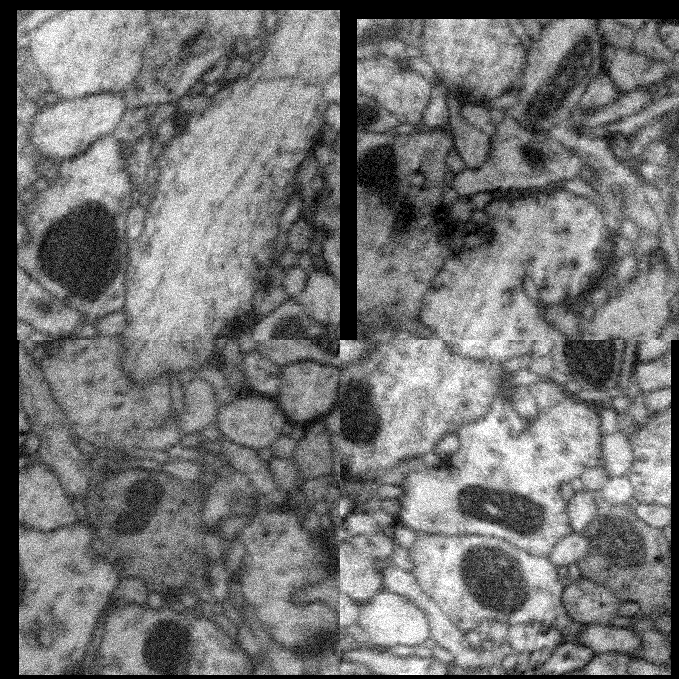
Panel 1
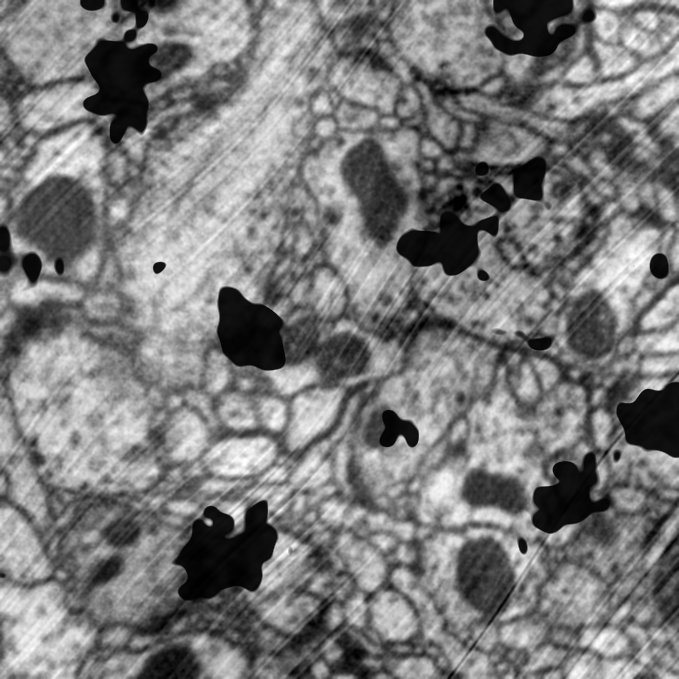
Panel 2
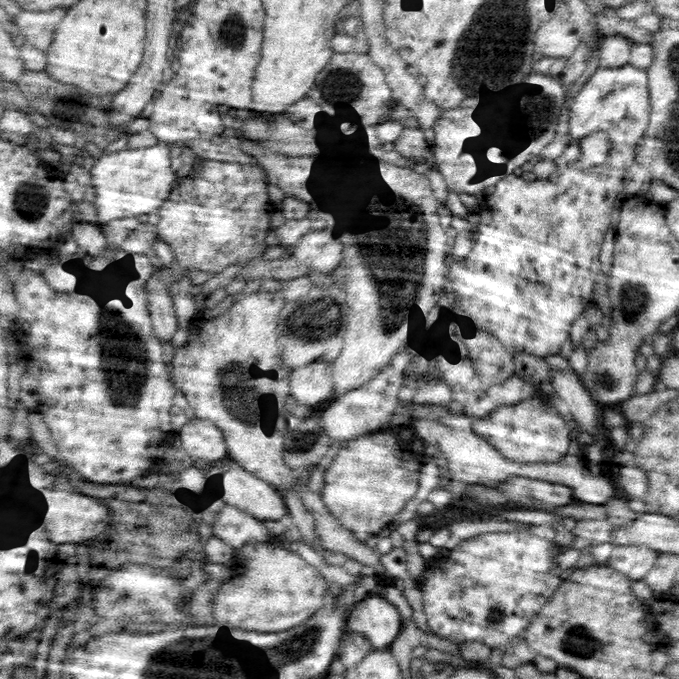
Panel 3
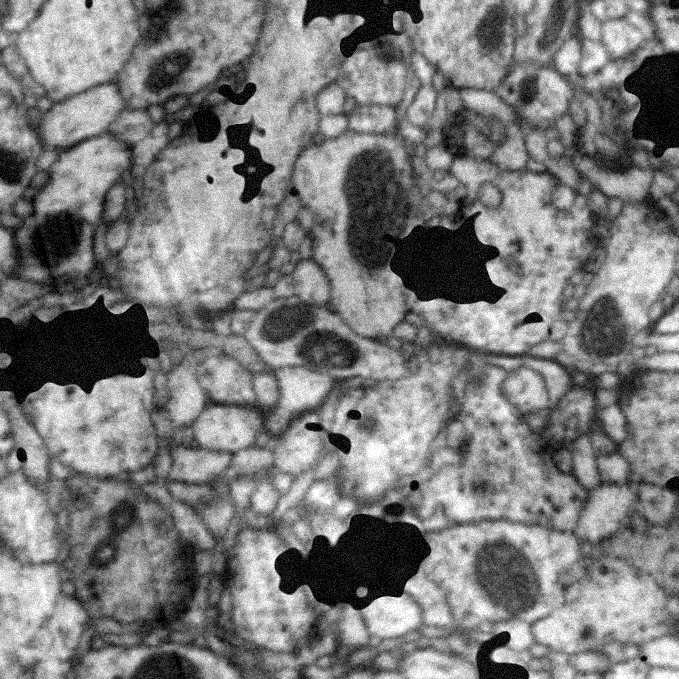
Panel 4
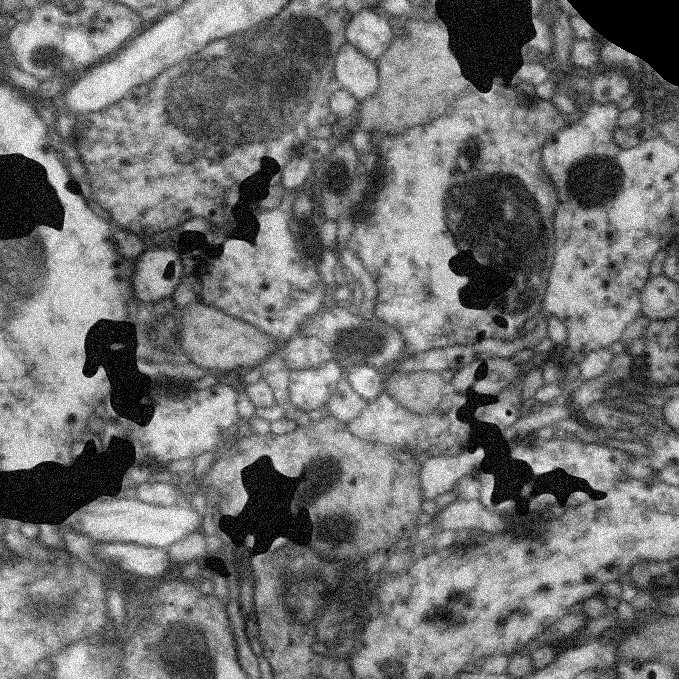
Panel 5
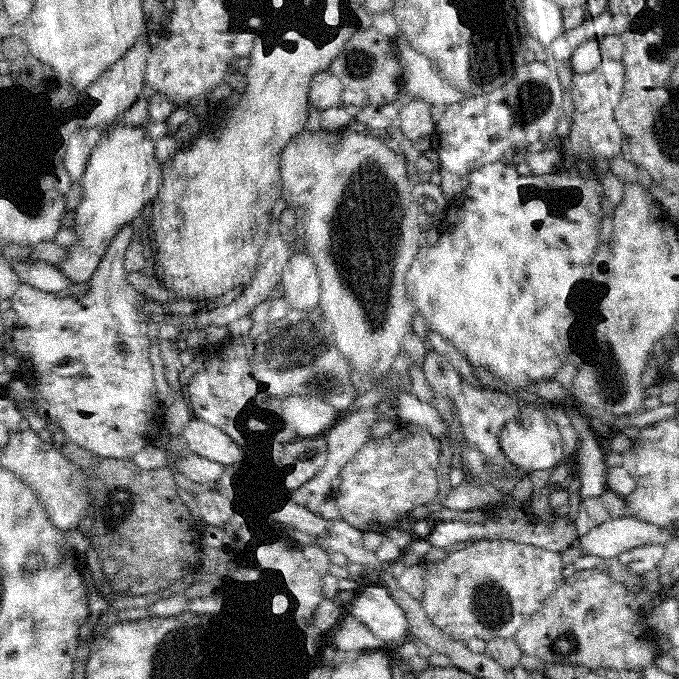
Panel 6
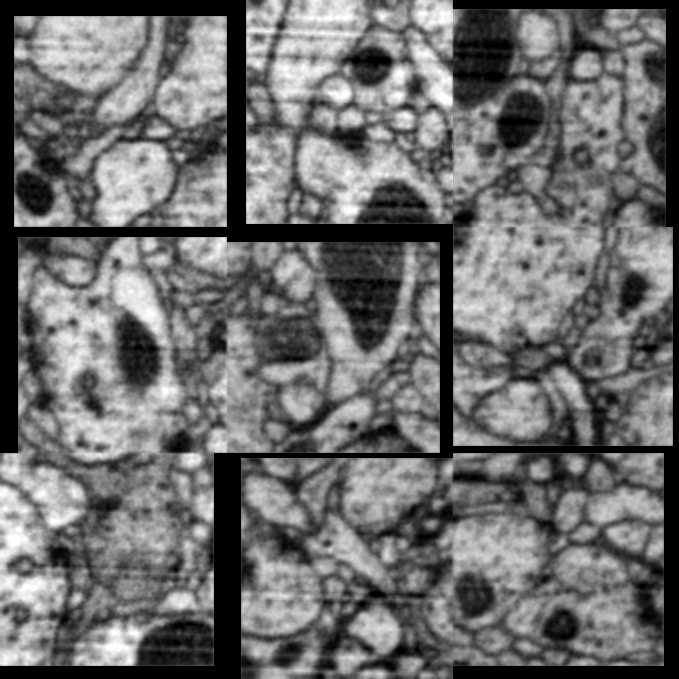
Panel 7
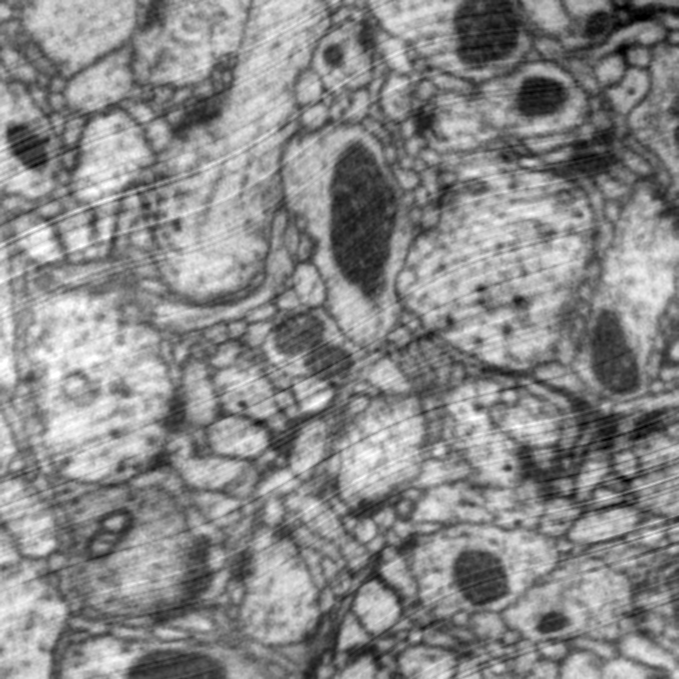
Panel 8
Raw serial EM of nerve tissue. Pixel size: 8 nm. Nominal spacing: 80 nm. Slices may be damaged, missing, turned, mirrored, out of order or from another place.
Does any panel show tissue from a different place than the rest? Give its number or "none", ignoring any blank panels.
5

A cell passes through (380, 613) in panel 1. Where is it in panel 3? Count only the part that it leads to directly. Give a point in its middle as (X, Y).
(374, 616)

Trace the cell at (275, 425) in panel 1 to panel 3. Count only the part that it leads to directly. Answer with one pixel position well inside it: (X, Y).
(202, 441)

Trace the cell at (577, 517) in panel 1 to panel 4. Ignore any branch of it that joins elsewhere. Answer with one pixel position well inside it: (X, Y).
(585, 470)

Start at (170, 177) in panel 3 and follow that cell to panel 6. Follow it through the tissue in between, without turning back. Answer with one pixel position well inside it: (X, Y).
(122, 174)

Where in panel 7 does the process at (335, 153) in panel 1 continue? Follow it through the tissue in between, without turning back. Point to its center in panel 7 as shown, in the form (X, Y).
(388, 213)

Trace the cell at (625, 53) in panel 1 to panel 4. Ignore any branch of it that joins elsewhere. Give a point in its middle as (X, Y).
(594, 55)

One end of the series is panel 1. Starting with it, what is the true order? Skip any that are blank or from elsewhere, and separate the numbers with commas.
1, 2, 4, 8, 6, 7, 3

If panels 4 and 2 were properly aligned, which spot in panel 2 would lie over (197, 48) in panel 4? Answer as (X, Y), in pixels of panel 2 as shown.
(190, 48)

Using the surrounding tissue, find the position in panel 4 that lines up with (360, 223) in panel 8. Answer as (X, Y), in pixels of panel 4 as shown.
(373, 227)

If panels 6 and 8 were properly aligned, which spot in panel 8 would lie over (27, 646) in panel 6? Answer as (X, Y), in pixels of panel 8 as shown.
(0, 659)

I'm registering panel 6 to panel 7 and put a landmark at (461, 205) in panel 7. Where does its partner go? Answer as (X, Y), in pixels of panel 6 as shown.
(465, 186)

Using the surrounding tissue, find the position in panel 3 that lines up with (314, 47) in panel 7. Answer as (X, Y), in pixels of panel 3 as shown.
(283, 79)

